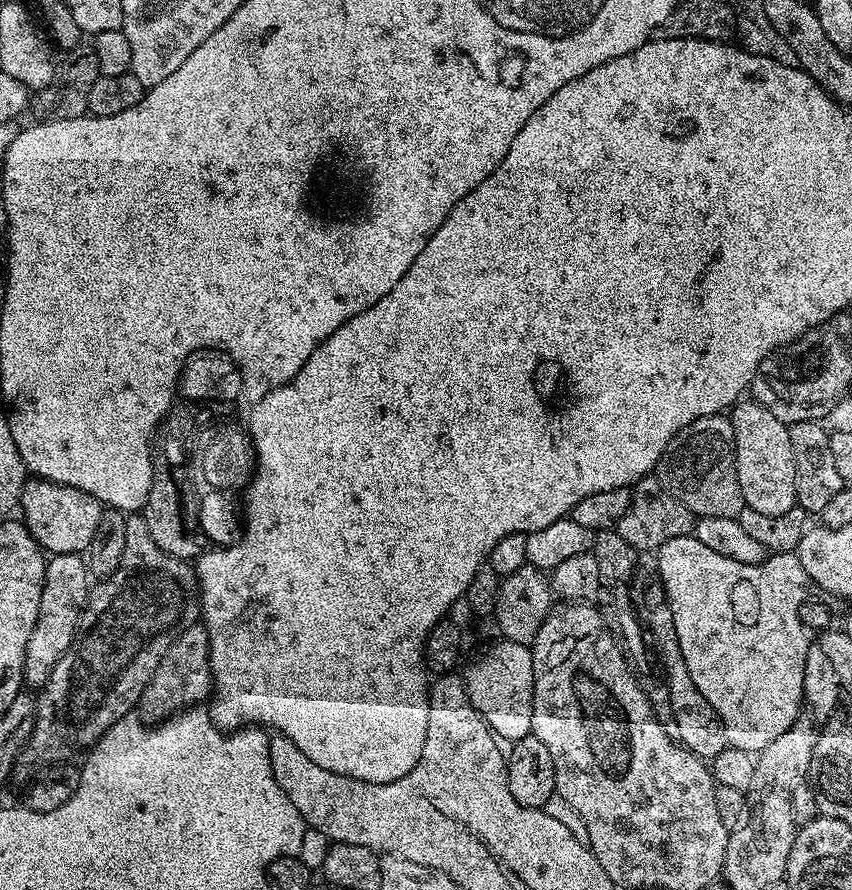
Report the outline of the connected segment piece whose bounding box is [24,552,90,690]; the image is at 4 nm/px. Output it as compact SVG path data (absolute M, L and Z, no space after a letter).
M81 553L49 555L44 565L44 585L42 602L38 602L38 622L34 622L34 634L26 642L26 662L24 663L24 682L29 689L39 690L50 678L50 670L70 650L76 637L76 627L84 613L90 591L88 561Z

